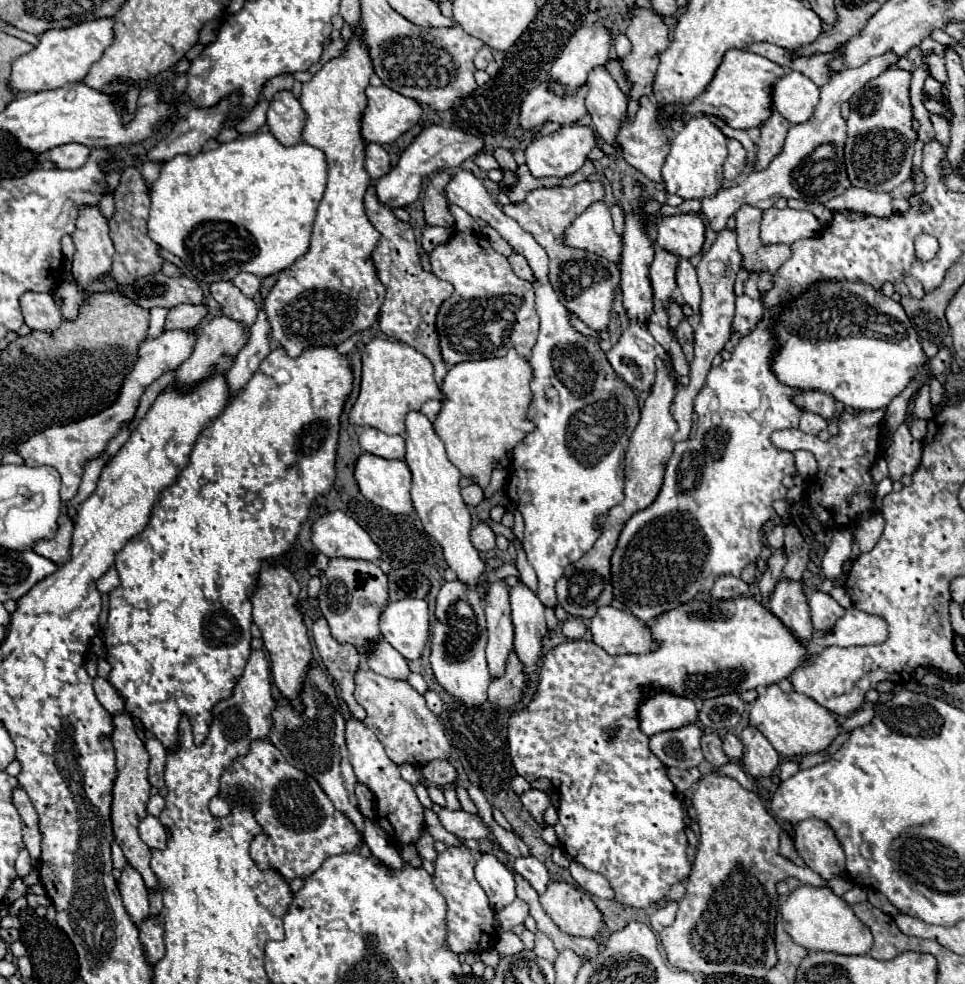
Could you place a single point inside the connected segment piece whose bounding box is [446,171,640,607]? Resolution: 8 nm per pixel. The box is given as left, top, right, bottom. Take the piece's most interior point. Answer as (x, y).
(569, 471)

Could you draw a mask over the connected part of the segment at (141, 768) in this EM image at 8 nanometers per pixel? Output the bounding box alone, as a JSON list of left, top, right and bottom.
[112,713,160,891]

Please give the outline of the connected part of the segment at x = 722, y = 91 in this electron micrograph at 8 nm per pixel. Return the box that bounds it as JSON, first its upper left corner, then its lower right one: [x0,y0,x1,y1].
[658,49,784,129]

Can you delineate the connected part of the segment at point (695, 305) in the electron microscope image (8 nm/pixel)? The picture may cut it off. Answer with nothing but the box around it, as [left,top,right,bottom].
[676,259,700,315]

